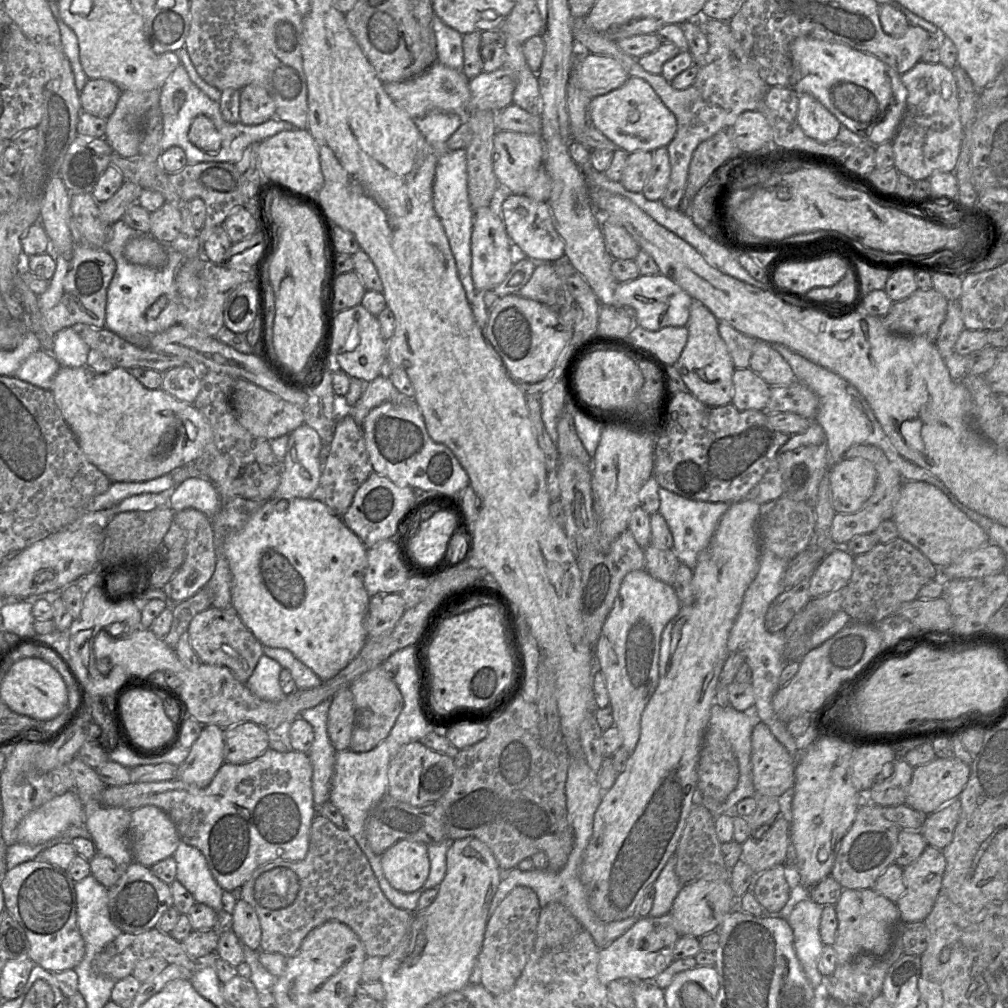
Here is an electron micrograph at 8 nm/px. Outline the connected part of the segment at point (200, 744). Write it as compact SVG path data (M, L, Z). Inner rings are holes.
M203 725L202 731L189 749L186 760L177 767L176 778L204 788L213 780L225 762L224 729L216 725Z

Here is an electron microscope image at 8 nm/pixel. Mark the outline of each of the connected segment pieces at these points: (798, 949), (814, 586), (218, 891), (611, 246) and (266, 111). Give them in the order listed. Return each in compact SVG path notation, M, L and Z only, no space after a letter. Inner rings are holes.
M811 899L802 900L794 906L786 919L793 931L796 956L814 989L822 980L818 970L818 961L824 947L820 938L822 909L823 906Z
M845 547L828 554L810 576L809 592L812 598L844 587L853 573L854 556Z
M181 841L173 858L176 861L176 880L192 894L195 902L221 913L224 890L212 875L202 852Z
M601 221L606 248L613 259L634 260L640 248L629 232L620 224Z
M249 84L240 90L240 122L262 124L275 117L275 103L265 88Z

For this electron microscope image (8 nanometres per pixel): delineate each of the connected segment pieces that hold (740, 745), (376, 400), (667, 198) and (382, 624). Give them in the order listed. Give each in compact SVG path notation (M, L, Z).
M713 704L710 712L709 725L719 726L724 732L726 738L729 740L732 749L737 757L739 767L739 779L736 788L729 794L723 802L718 802L712 798L708 798L698 794L698 799L695 803L700 803L706 807L712 815L716 818L723 813L733 812L735 805L746 797L754 796L755 790L752 782L751 774L751 736L754 726L761 722L755 713L754 709L751 711L737 711L730 705L727 707L721 707Z
M379 375L369 382L361 398L350 407L350 415L362 426L370 411L384 402L403 402L414 400L404 396L392 383L389 376Z
M585 18L574 19L573 39L580 52L609 56L616 59L630 77L645 80L660 97L665 106L675 115L677 131L667 145L671 167L670 180L660 201L669 209L678 209L685 194L689 165L696 148L705 140L727 126L733 126L745 111L761 109L770 88L759 74L757 61L751 53L742 49L727 22L704 19L699 23L704 32L709 49L703 60L696 61L697 76L688 88L678 90L660 74L651 74L643 69L638 60L623 52L615 41L587 26Z
M377 593L370 597L366 615L366 640L391 630L405 612L400 593Z

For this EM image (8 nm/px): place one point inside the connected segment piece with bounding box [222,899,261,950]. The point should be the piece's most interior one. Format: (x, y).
(244, 922)

